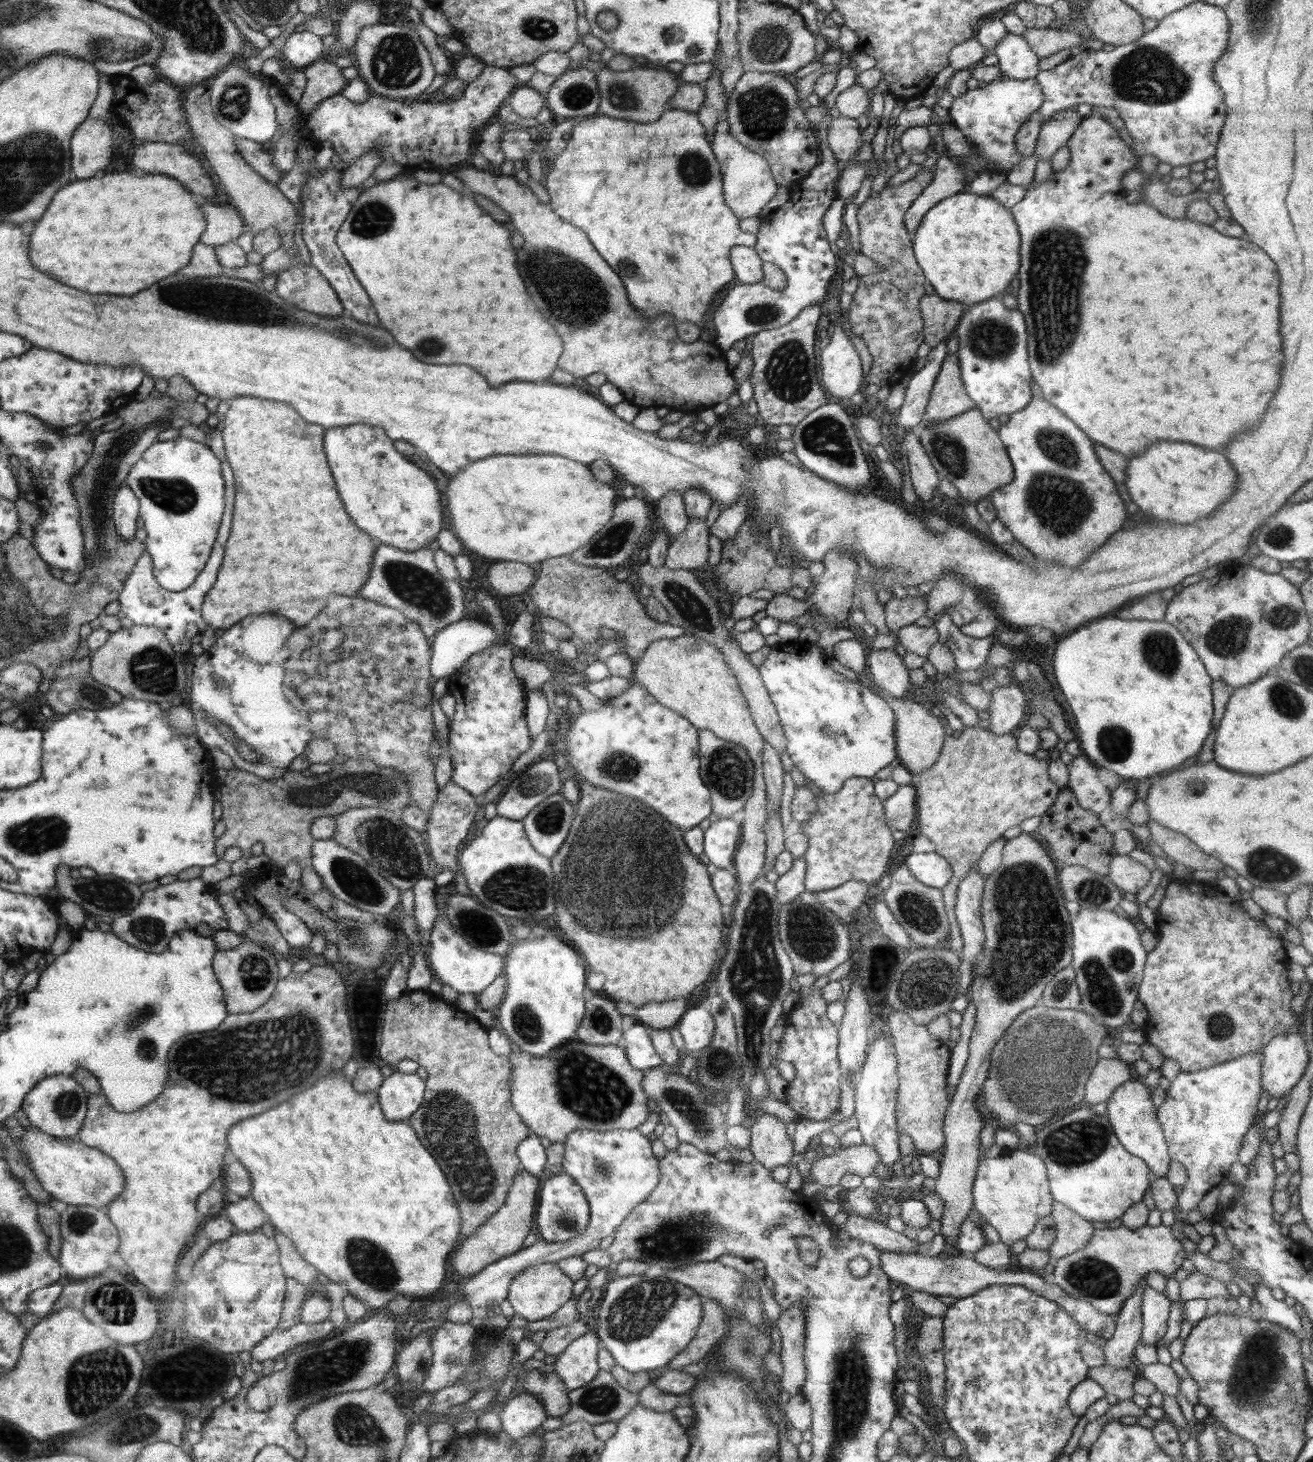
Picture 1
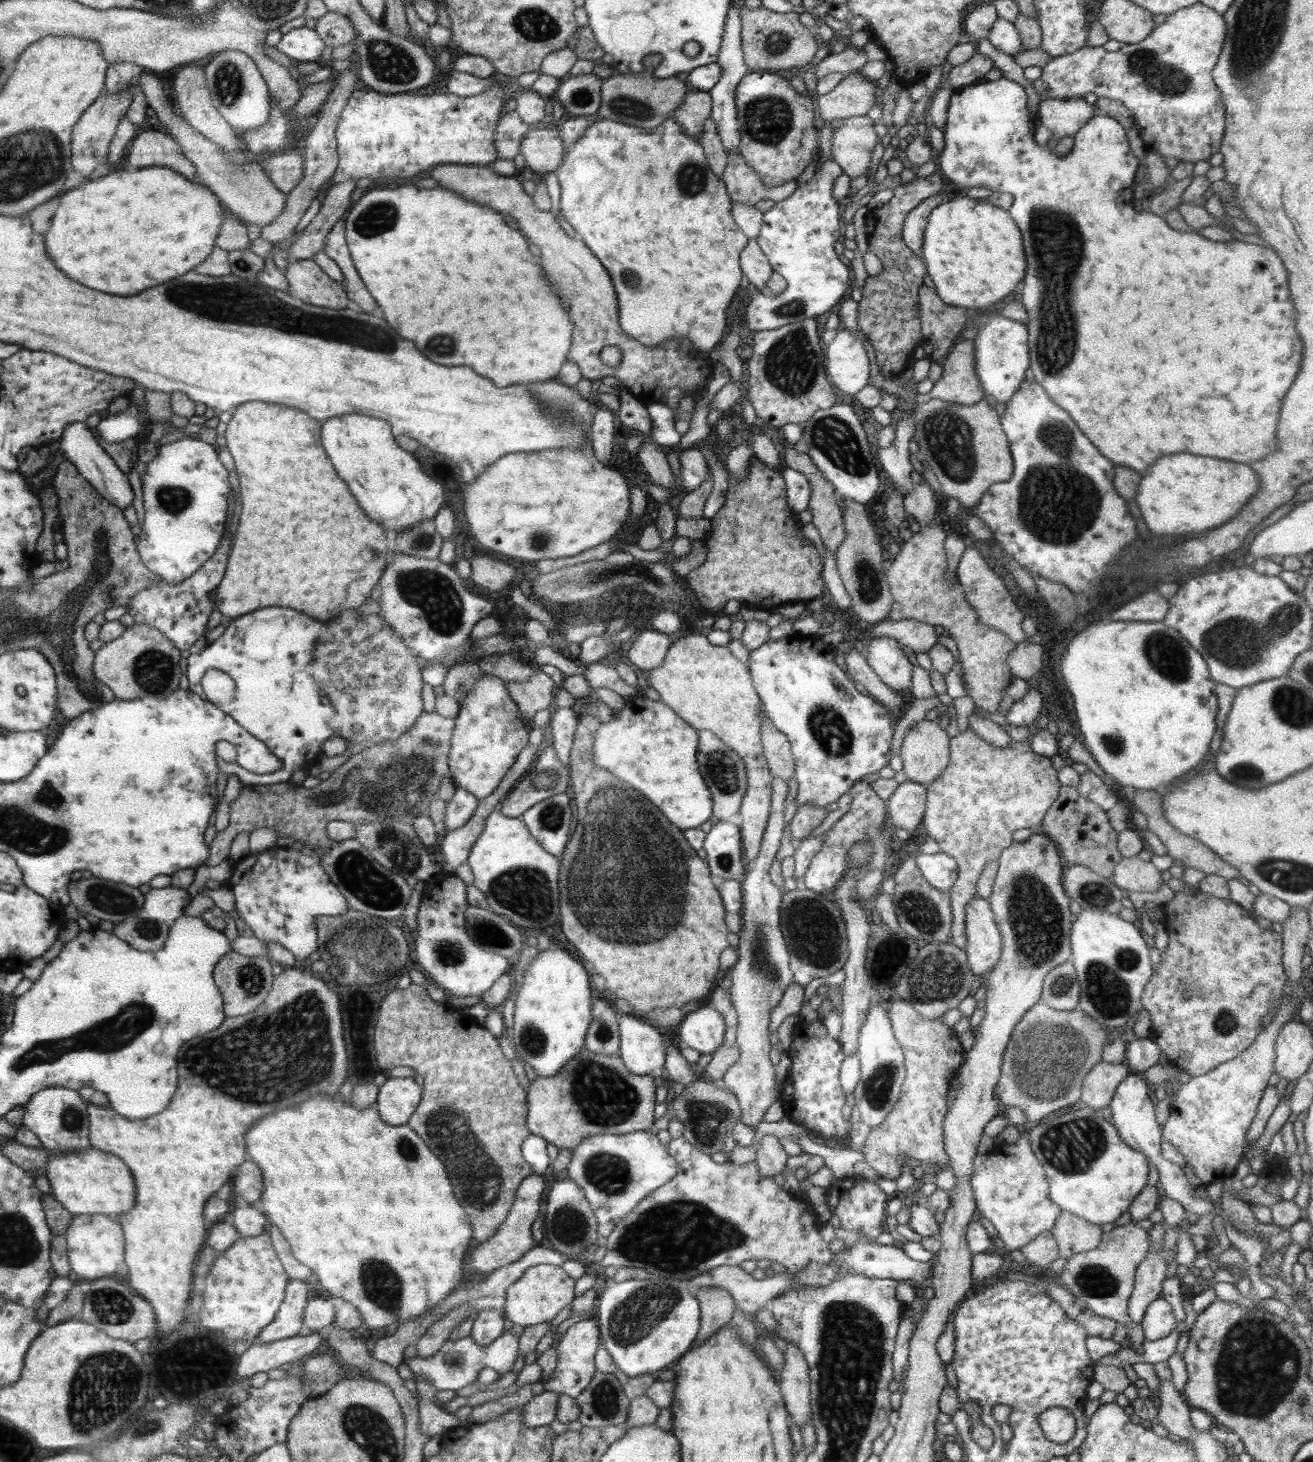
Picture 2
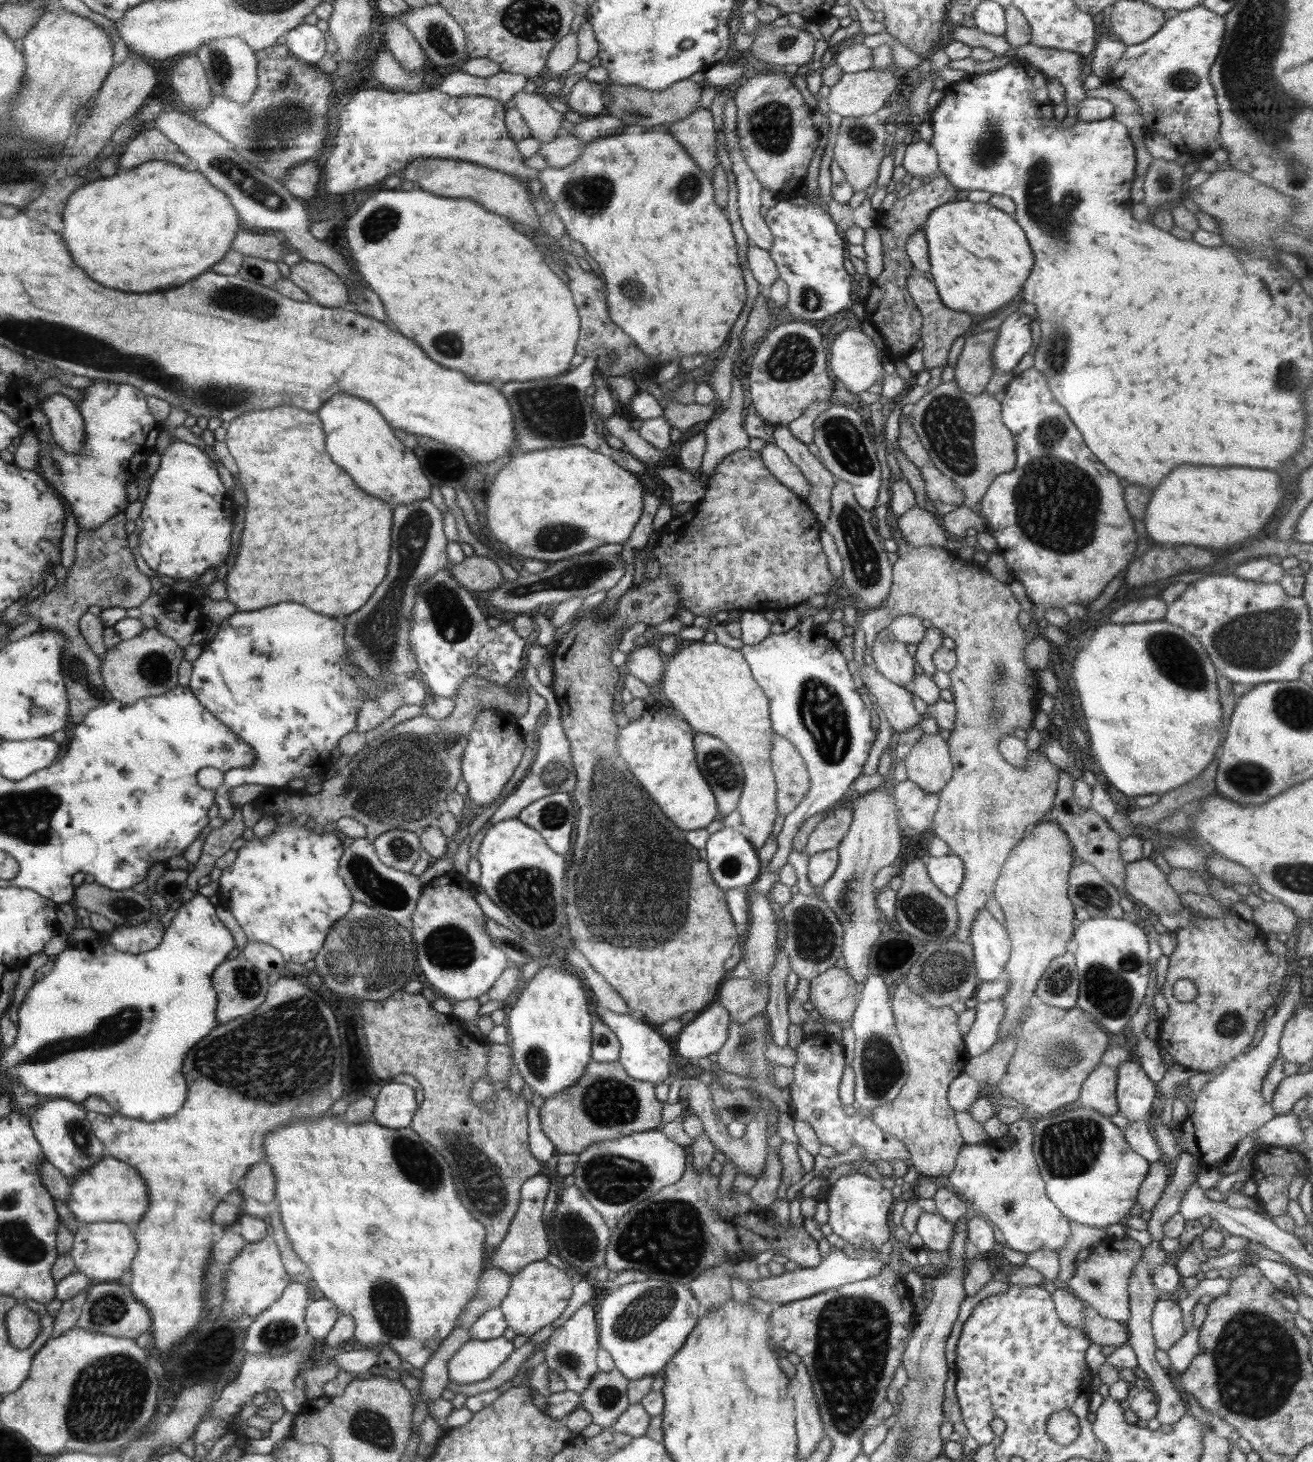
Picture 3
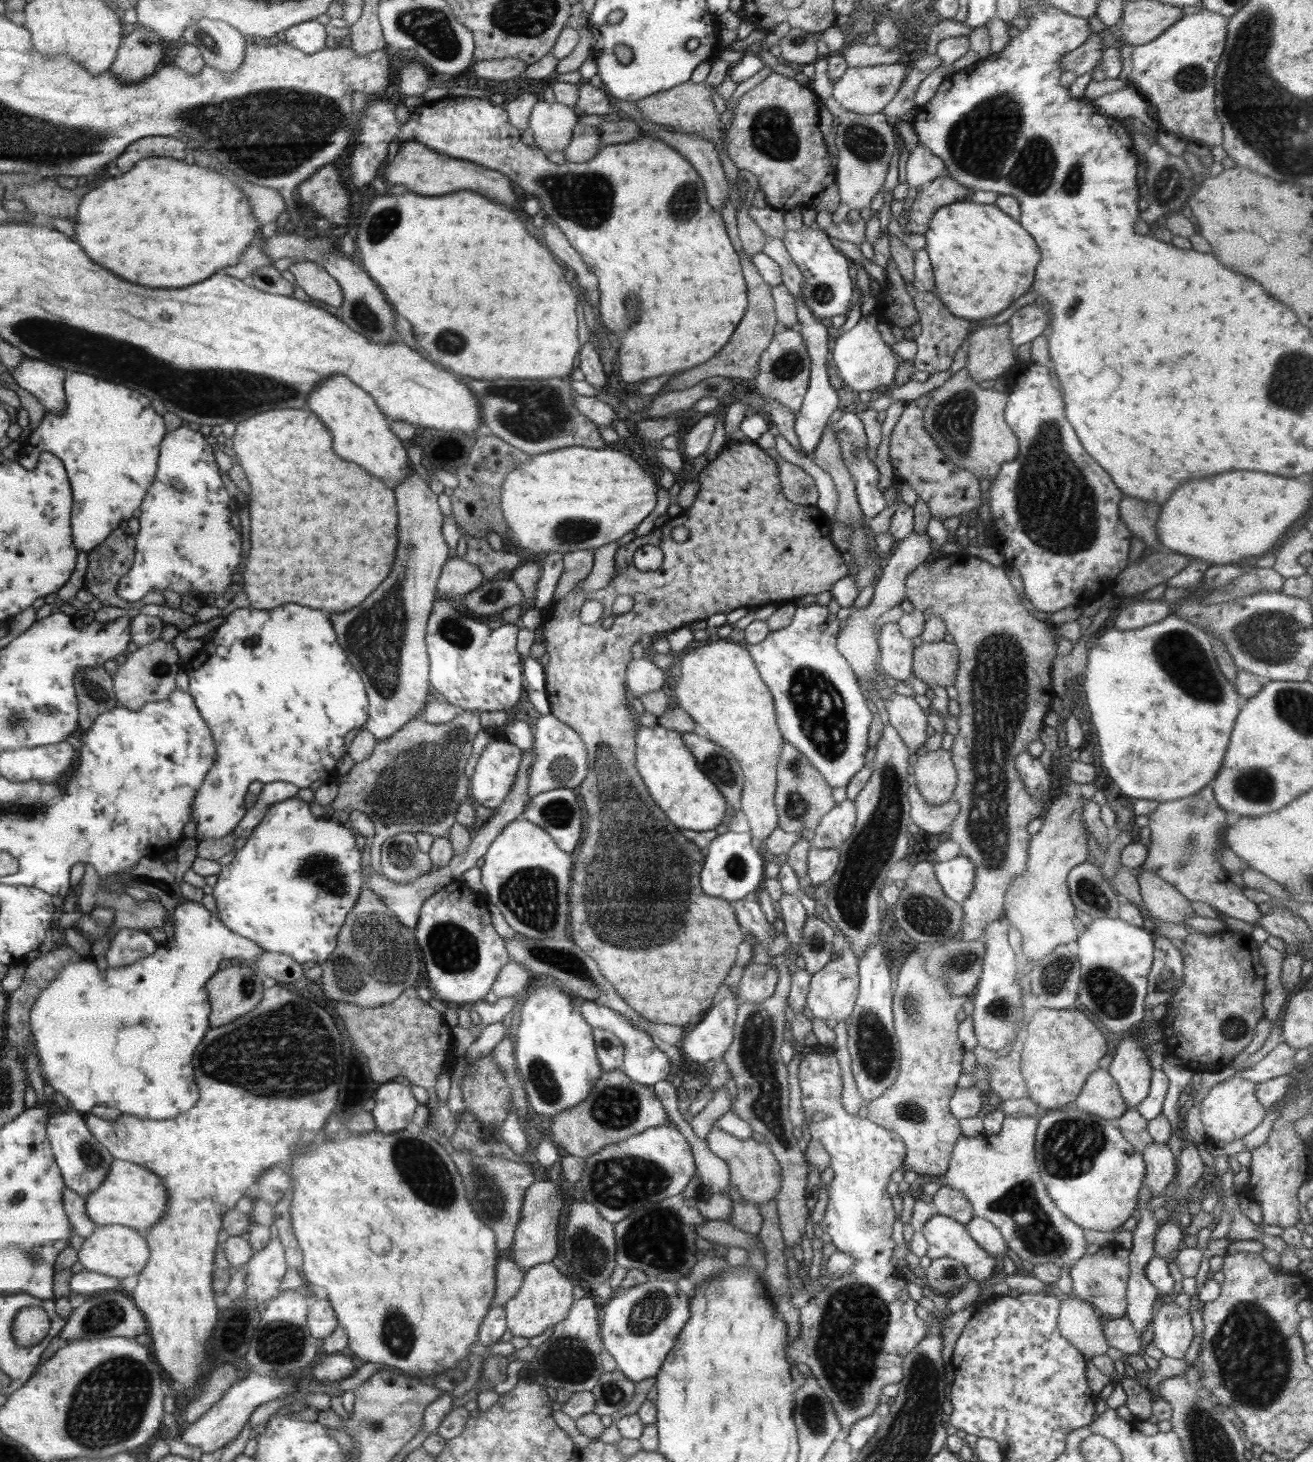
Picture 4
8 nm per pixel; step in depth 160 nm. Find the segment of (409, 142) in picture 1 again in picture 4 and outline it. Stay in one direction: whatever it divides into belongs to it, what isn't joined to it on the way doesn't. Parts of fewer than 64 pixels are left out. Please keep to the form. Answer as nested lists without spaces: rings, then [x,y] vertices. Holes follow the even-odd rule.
[[[381,96],[371,99],[363,114],[357,115],[358,120],[362,121],[362,125],[354,130],[354,149],[350,154],[350,172],[352,172],[352,184],[360,188],[366,186],[368,182],[373,182],[376,176],[376,171],[384,166],[387,158],[388,146],[394,138],[400,140],[400,147],[404,141],[418,140],[420,144],[442,152],[452,158],[458,158],[462,161],[470,161],[486,168],[497,170],[507,176],[512,182],[518,184],[524,192],[534,194],[539,198],[541,210],[545,212],[547,219],[554,222],[560,230],[564,230],[564,236],[572,248],[580,254],[584,264],[590,268],[598,276],[598,284],[600,284],[600,304],[599,314],[605,328],[616,336],[620,343],[618,354],[617,372],[624,382],[636,382],[642,378],[658,378],[664,374],[682,373],[683,371],[690,370],[699,364],[708,362],[714,358],[720,350],[728,344],[732,333],[736,330],[738,323],[742,320],[744,313],[747,309],[747,284],[741,269],[741,262],[737,251],[732,248],[732,243],[728,237],[725,222],[722,215],[718,210],[714,212],[712,206],[706,202],[707,194],[704,194],[705,188],[700,178],[700,175],[693,169],[693,166],[677,151],[660,139],[652,138],[650,136],[641,136],[636,140],[624,142],[622,144],[602,145],[598,154],[592,157],[592,160],[583,163],[564,163],[554,164],[547,157],[547,154],[534,145],[526,145],[522,140],[521,131],[509,121],[506,109],[503,106],[496,106],[488,99],[470,98],[470,97],[450,97],[442,98],[442,100],[434,102],[425,102],[423,105],[417,107],[410,113],[406,123],[396,121],[394,110],[402,104],[399,102],[388,101]]]

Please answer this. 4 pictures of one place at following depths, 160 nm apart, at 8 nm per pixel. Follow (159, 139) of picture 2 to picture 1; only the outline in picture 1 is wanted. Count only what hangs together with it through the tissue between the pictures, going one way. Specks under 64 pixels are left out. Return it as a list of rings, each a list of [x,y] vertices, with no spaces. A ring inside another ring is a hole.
[[[145,142],[130,157],[139,173],[165,174],[180,181],[191,193],[215,196],[212,179],[187,148],[169,142]]]

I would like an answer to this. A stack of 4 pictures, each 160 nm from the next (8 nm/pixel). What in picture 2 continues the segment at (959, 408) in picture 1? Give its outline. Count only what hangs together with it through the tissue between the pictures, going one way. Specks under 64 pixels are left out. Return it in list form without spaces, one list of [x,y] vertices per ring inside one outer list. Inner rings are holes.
[[[960,337],[947,354],[946,359],[941,362],[944,369],[942,377],[935,383],[930,392],[923,394],[923,396],[914,396],[916,402],[925,403],[933,398],[968,406],[980,402],[984,398],[985,392],[981,387],[979,376],[976,374],[974,351],[973,340]]]

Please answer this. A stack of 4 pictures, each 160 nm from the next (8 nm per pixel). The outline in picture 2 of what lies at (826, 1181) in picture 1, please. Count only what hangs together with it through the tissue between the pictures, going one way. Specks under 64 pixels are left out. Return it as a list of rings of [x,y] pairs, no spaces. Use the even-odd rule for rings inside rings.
[[[898,998],[894,999],[887,1014],[896,1040],[903,1050],[906,1078],[896,1104],[885,1121],[871,1129],[860,1152],[864,1155],[864,1162],[882,1177],[896,1179],[901,1173],[900,1164],[896,1161],[900,1154],[906,1154],[909,1158],[932,1166],[949,1166],[943,1129],[949,1109],[946,1096],[950,1080],[958,1075],[966,1051],[953,1029],[942,1021],[942,1017],[921,1017],[908,1002]]]

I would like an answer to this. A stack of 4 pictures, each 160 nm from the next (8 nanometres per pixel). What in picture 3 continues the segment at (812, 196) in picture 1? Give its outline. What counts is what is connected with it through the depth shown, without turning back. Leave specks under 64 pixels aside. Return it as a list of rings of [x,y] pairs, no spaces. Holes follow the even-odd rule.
[[[814,196],[804,206],[778,199],[764,218],[772,231],[773,245],[768,252],[788,287],[784,308],[787,315],[796,321],[814,322],[850,308],[855,282],[844,269],[844,235],[834,224],[828,207]]]

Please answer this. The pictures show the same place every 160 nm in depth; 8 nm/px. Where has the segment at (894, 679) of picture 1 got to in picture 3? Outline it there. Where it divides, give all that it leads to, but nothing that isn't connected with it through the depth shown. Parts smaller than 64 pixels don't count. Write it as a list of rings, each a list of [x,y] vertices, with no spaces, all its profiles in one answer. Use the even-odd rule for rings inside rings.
[[[886,627],[877,634],[870,649],[880,674],[898,686],[910,687],[915,677],[915,660],[906,650],[906,646],[905,642],[896,640],[894,633]]]

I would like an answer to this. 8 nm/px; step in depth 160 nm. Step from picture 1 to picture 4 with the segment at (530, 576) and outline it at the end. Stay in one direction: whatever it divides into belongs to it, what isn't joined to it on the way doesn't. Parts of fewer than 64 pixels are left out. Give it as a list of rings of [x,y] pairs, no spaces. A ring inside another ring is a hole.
[[[453,556],[444,563],[436,593],[447,598],[462,597],[478,588],[484,580],[486,577],[475,564]]]

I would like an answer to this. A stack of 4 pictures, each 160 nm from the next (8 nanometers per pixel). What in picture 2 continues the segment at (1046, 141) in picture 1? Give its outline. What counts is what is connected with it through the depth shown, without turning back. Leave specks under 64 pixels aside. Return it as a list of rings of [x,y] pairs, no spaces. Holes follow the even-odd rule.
[[[1082,98],[1070,100],[1042,99],[1037,106],[1041,124],[1047,126],[1056,138],[1074,137],[1093,116],[1095,105]]]

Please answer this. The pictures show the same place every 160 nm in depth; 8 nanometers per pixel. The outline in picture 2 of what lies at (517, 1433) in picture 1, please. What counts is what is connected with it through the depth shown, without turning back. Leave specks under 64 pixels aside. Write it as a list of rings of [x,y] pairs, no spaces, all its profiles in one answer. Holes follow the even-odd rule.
[[[544,1391],[543,1394],[532,1397],[524,1407],[520,1407],[522,1424],[528,1428],[547,1426],[554,1422],[558,1405],[558,1393]]]

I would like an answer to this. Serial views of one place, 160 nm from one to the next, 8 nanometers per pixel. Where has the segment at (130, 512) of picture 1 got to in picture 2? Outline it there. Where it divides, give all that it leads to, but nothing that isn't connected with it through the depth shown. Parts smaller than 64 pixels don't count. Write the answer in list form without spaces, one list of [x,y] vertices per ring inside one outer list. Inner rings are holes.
[[[86,422],[68,424],[67,427],[64,427],[63,432],[62,438],[59,439],[59,450],[64,451],[65,460],[70,461],[76,467],[78,474],[95,488],[100,497],[110,502],[120,512],[132,506],[134,493],[129,479],[119,470],[104,448],[96,442],[94,431],[87,426]]]

